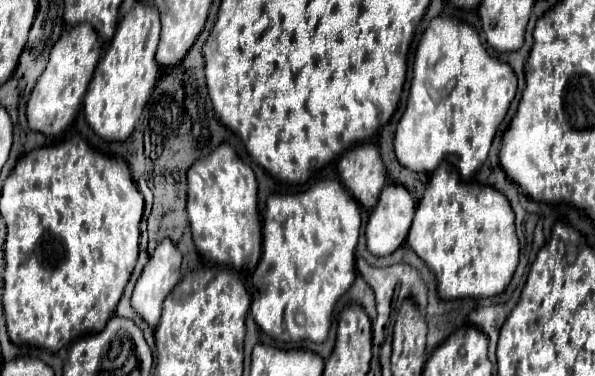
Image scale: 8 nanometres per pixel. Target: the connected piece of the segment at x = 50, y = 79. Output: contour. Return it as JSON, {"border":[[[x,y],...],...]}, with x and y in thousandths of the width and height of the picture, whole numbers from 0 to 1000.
{"border":[[[131,64],[108,80],[108,96],[101,96],[94,128],[87,128],[81,170],[67,197],[47,266],[47,335],[57,351],[71,351],[77,362],[97,362],[124,319],[168,149],[171,149],[171,112],[151,64]]]}

